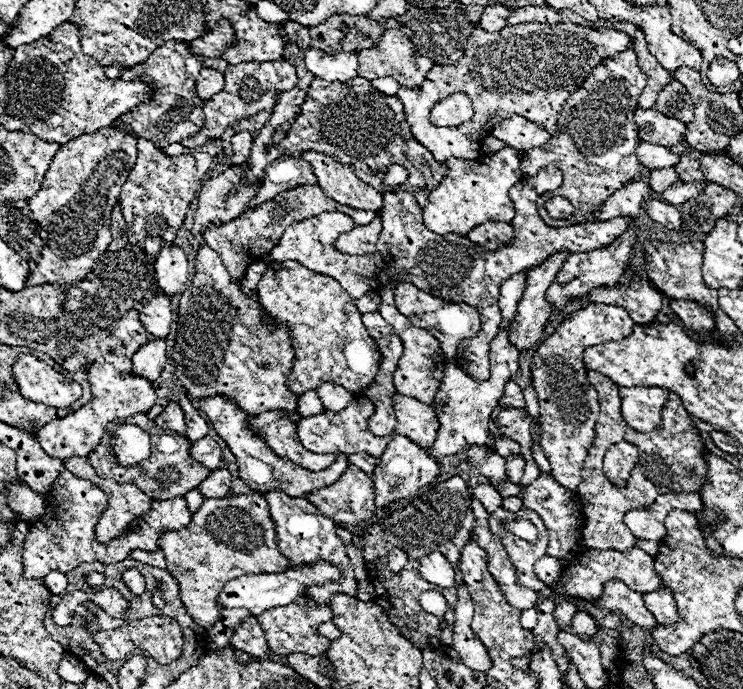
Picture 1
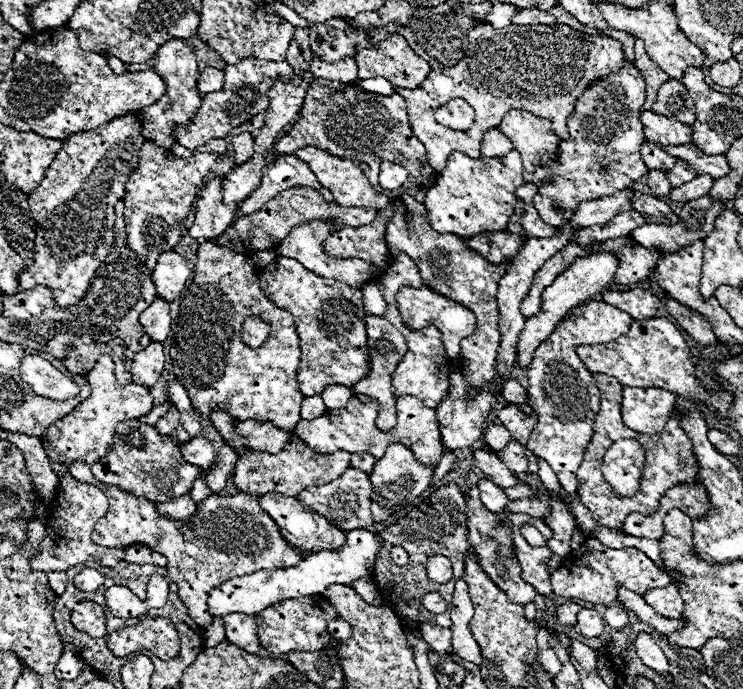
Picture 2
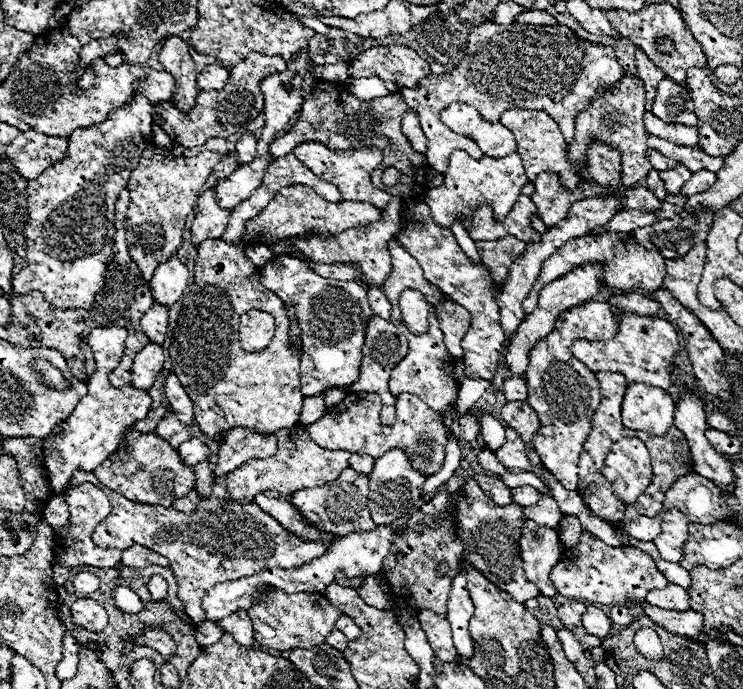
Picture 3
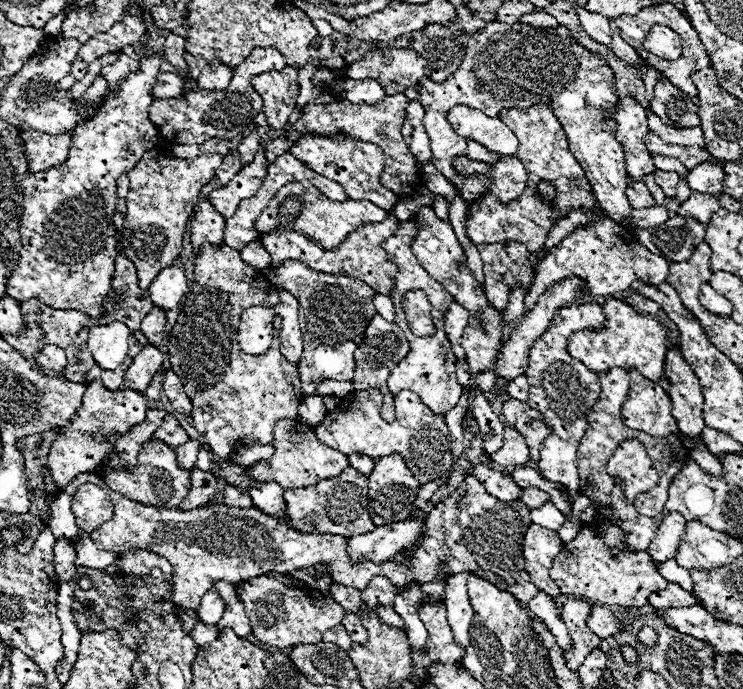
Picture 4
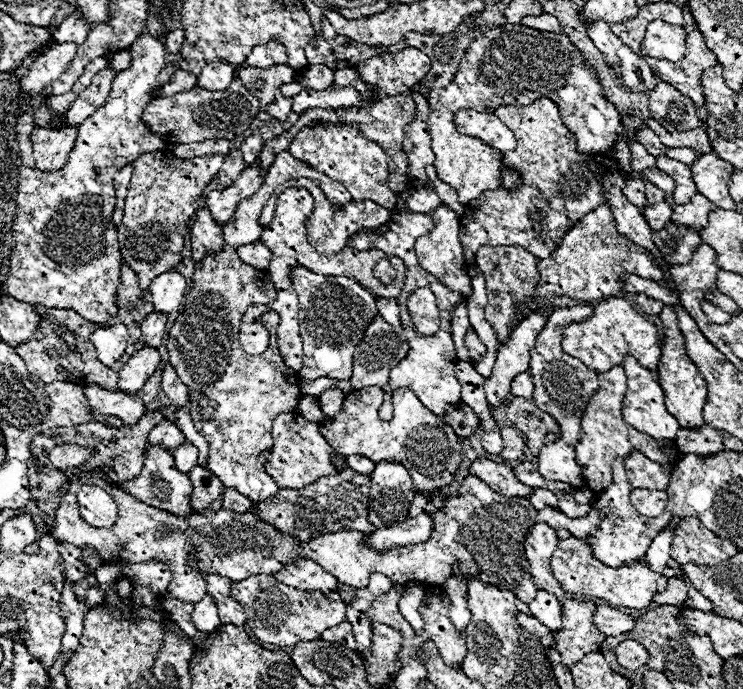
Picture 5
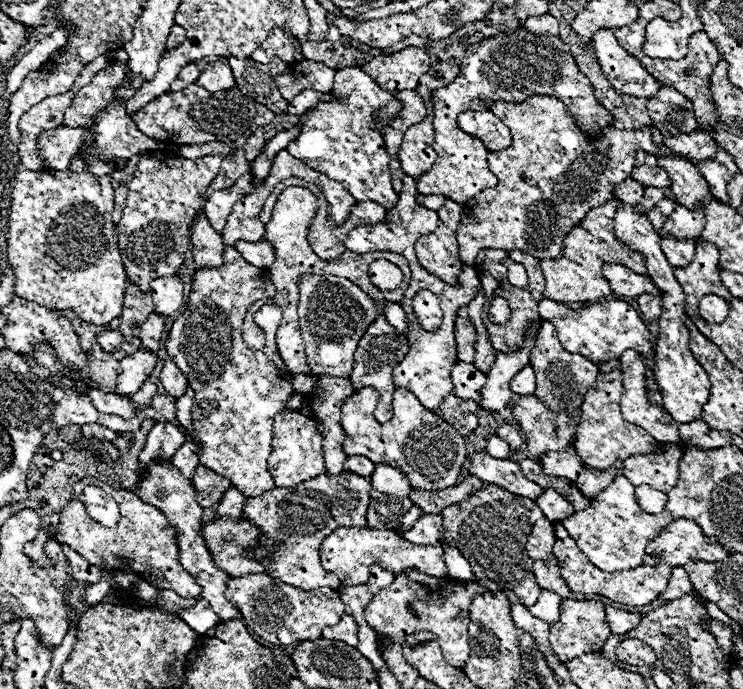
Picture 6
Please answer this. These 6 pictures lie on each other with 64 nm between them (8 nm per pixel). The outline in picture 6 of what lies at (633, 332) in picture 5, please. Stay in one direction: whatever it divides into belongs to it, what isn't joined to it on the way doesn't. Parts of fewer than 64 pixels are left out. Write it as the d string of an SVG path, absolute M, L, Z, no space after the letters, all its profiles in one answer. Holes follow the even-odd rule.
M544 298L538 304L538 312L542 320L550 320L554 328L558 328L558 336L562 346L568 352L584 354L592 362L600 364L610 358L620 358L624 350L636 350L644 360L650 360L654 356L650 332L640 318L640 314L624 300L606 300L592 304L590 308L568 308L556 300Z

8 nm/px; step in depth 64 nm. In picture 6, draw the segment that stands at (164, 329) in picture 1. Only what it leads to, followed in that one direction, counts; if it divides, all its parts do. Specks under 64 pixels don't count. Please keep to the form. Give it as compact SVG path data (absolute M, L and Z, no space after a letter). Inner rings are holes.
M152 312L142 324L142 334L140 334L142 348L156 352L158 346L162 344L162 332L164 332L164 318Z

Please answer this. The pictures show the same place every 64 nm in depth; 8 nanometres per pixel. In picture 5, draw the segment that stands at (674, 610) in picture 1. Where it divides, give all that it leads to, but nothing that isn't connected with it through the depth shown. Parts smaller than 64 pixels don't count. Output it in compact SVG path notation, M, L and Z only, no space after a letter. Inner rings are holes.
M678 576L668 578L668 588L660 594L654 594L654 602L656 604L680 604L688 598L688 588L686 582Z

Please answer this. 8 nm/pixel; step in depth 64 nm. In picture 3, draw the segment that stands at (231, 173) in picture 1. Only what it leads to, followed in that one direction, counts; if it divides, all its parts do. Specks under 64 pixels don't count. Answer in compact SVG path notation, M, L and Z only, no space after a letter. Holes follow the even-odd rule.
M206 190L196 204L196 218L192 222L192 244L198 248L202 240L218 240L228 226L230 212L218 208L214 190Z

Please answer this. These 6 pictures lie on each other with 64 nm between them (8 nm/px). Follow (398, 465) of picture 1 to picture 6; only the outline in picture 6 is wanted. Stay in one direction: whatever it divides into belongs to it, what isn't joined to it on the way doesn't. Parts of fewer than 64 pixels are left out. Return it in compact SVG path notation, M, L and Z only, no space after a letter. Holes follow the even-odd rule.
M376 464L370 482L372 500L366 514L368 526L380 530L396 530L400 526L402 516L412 506L408 498L412 486L408 478L398 468L392 468L388 464Z

